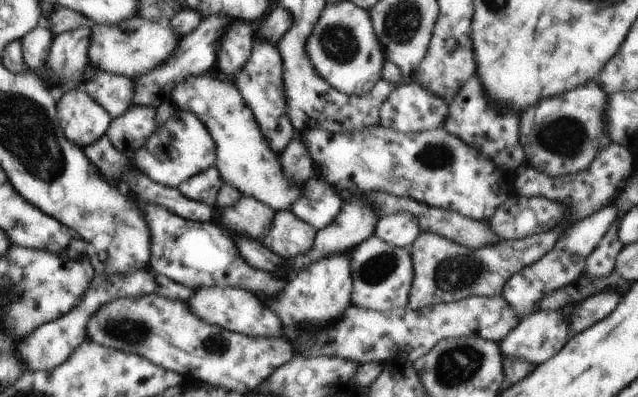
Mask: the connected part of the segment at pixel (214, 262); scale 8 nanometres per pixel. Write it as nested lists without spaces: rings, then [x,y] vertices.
[[[137,202],[151,232],[151,268],[155,274],[165,274],[187,288],[217,286],[243,286],[251,292],[277,294],[286,285],[285,278],[254,269],[238,251],[234,240],[213,223],[200,223],[173,214],[164,206],[149,202]]]

